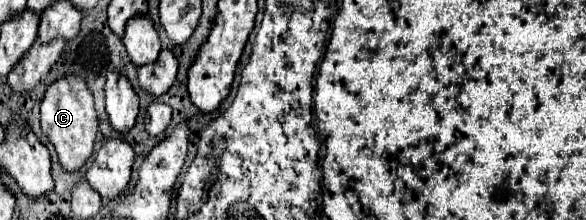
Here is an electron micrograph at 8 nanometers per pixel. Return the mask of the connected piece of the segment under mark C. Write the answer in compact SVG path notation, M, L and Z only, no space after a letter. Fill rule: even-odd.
M65 76L47 88L45 98L41 102L41 130L43 134L47 134L49 142L53 144L63 170L77 172L91 158L95 136L97 136L97 112L93 108L93 96L89 88L83 84L83 80L79 80L79 76Z

